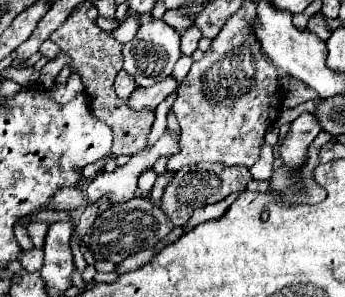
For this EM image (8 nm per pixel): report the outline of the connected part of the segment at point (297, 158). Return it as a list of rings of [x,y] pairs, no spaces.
[[[303,111],[293,123],[291,131],[285,139],[285,143],[279,147],[283,165],[287,169],[299,169],[307,159],[307,147],[309,143],[319,135],[319,121],[315,121],[315,115],[309,111]]]

